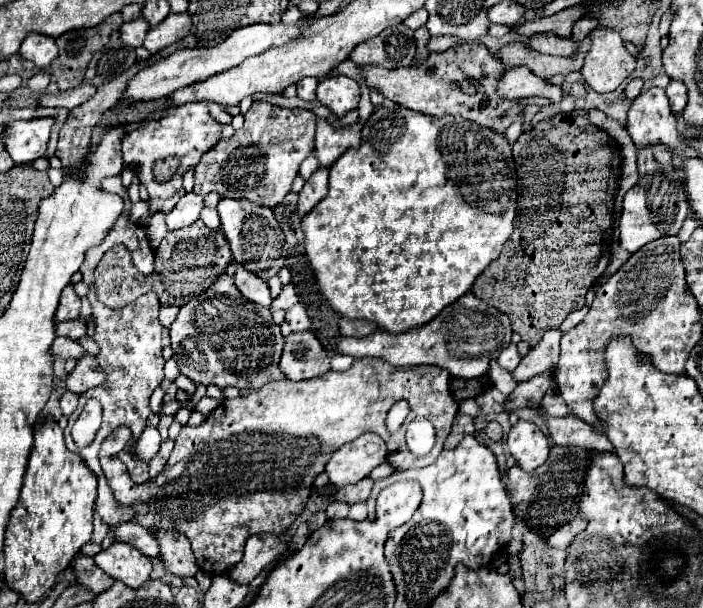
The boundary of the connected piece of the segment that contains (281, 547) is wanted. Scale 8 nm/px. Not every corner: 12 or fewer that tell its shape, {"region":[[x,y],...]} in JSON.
{"region":[[251,535],[229,577],[249,585],[287,551],[289,535]]}

